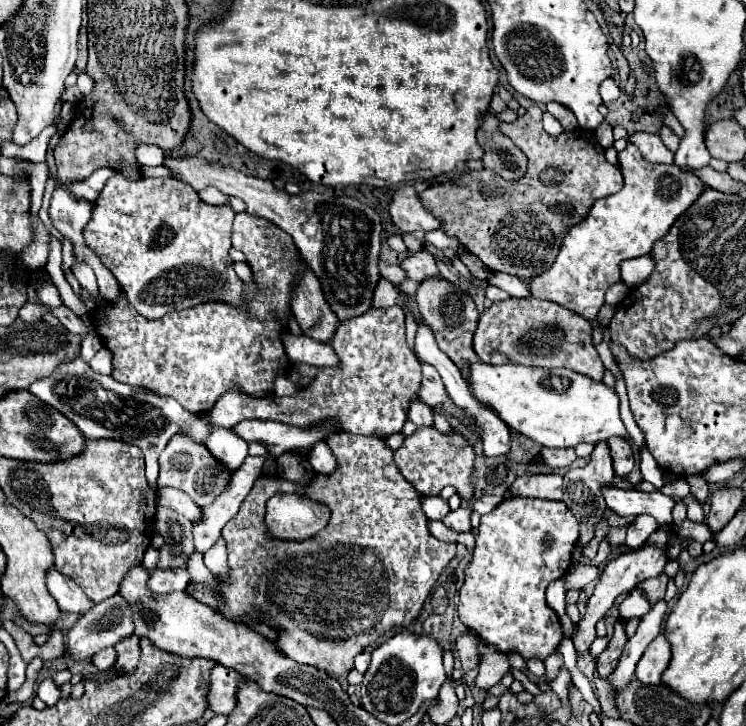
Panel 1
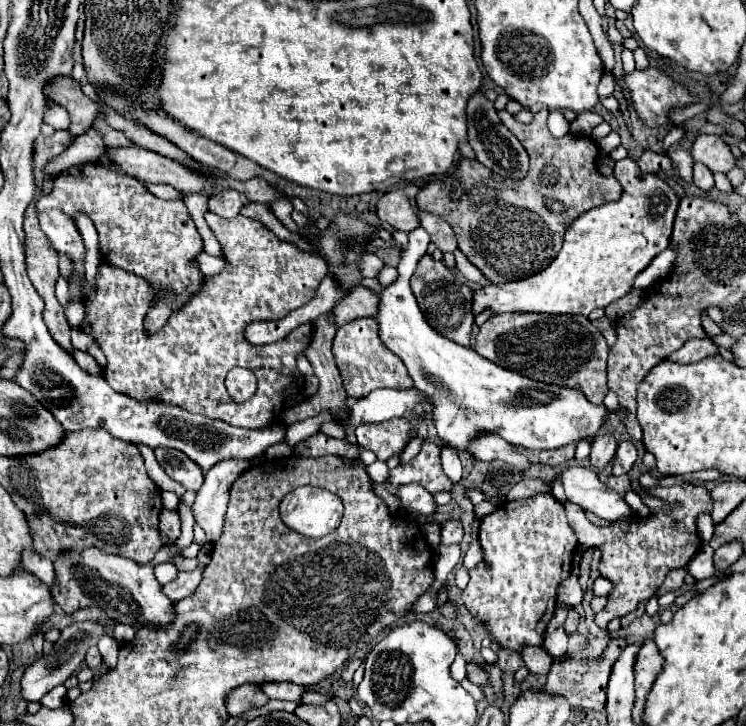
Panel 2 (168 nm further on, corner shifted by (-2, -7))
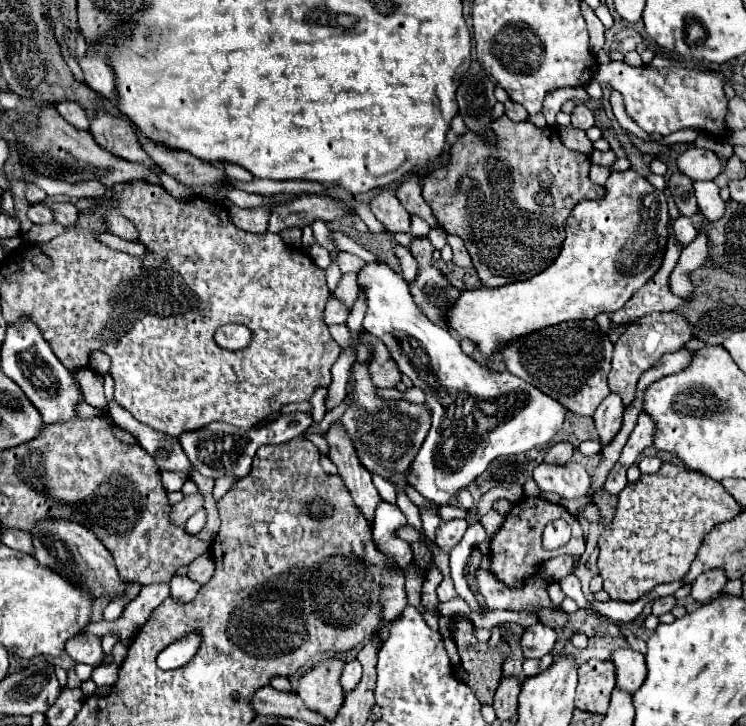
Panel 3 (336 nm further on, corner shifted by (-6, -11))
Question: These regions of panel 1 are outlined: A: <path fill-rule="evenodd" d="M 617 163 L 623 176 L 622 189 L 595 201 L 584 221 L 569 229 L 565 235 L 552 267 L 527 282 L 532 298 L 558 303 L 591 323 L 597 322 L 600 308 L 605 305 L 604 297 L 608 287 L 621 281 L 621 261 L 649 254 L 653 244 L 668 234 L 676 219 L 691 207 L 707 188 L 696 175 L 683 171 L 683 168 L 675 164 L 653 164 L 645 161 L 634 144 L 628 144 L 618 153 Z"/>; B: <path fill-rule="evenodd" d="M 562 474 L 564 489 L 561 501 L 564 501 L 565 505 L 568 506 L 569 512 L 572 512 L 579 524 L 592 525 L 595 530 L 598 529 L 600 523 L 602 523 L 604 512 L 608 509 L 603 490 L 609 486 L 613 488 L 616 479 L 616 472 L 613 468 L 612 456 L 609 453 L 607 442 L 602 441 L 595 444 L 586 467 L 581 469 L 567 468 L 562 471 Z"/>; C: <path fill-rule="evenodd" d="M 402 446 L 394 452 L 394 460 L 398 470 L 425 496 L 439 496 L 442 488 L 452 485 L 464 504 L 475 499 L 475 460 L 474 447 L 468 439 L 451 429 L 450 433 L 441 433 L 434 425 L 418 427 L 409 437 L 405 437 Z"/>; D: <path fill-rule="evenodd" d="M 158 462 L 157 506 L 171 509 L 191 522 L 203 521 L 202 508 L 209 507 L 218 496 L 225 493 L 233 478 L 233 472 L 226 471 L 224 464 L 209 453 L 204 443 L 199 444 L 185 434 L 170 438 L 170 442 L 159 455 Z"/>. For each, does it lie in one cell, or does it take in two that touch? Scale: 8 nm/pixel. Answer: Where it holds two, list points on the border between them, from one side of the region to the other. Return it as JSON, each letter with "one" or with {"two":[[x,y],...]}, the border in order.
{"A":"one","B":"one","C":"one","D":{"two":[[159,488],[171,486],[182,490],[201,508]]}}

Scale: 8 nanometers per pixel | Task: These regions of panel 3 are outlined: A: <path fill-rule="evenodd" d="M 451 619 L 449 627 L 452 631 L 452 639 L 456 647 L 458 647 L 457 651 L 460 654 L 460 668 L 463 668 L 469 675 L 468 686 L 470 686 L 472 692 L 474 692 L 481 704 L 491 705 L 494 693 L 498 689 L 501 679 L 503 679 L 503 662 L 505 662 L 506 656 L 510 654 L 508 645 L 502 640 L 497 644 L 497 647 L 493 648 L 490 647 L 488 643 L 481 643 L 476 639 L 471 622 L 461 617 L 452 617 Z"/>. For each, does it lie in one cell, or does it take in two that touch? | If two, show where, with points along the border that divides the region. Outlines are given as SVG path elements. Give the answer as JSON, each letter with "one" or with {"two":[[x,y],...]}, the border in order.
{"A":"one"}

